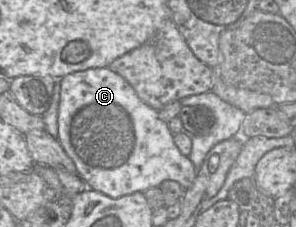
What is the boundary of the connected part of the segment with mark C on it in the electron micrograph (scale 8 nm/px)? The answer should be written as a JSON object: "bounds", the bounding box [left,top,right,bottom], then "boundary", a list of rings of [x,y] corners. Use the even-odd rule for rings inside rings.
{"bounds":[58,67,197,198],"boundary":[[[108,67],[90,68],[68,74],[60,79],[60,102],[58,110],[58,141],[66,154],[73,160],[77,174],[87,183],[88,189],[94,189],[112,198],[119,198],[135,192],[144,192],[152,187],[159,187],[165,180],[177,181],[185,190],[196,178],[197,170],[188,156],[183,155],[173,140],[168,123],[162,121],[158,111],[145,104],[136,94],[133,87],[118,73]]]}

